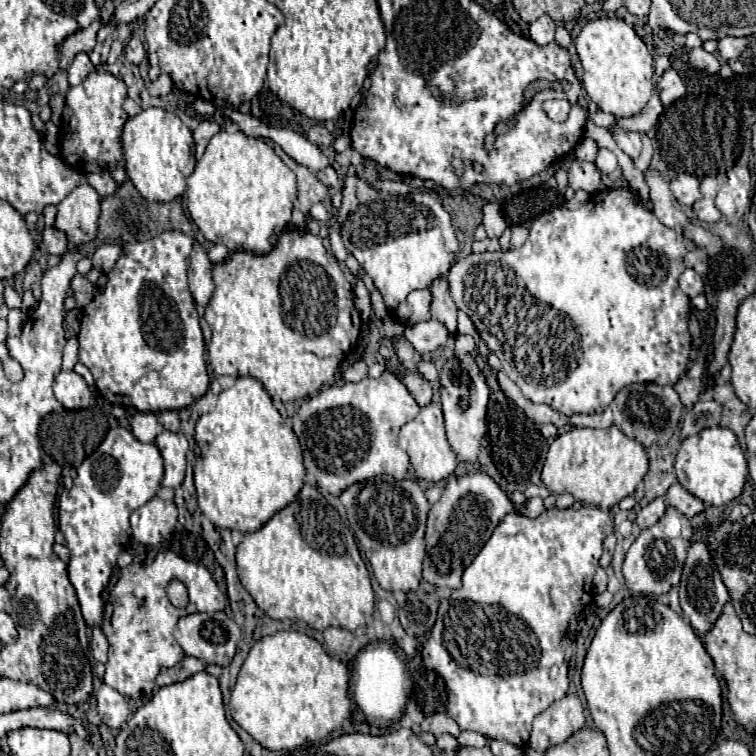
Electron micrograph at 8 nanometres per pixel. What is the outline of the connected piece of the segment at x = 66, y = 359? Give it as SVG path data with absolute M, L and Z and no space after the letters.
M70 337L64 346L62 369L73 370L76 363L78 363L78 341L76 341L76 337Z

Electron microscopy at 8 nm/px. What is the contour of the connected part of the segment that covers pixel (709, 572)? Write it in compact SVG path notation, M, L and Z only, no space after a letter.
M694 543L690 549L688 549L688 559L686 559L686 565L684 565L684 571L682 571L682 581L680 581L680 607L684 611L684 615L690 619L690 625L694 627L694 631L698 635L704 635L708 633L716 619L720 617L720 611L724 609L724 603L728 601L728 591L720 579L720 573L716 571L712 559L710 559L710 553L708 553L708 547L706 543Z

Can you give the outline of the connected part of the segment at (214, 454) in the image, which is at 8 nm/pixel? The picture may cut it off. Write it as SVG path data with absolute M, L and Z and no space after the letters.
M238 377L230 389L224 389L218 395L214 411L198 419L194 439L196 439L194 453L197 459L198 453L202 451L200 457L202 473L198 473L200 481L194 481L198 491L198 505L206 515L206 519L210 519L220 529L230 531L238 529L240 533L258 531L268 519L272 519L272 515L276 515L276 511L292 503L292 499L296 499L296 495L300 493L300 487L304 487L306 471L296 433L280 417L264 385L254 377Z

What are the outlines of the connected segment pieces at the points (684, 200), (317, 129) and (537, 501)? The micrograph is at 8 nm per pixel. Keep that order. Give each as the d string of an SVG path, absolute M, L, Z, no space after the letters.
M680 173L670 181L670 191L680 205L694 205L700 199L700 183L694 175Z
M312 125L306 135L308 135L308 139L310 139L312 143L320 145L322 149L328 149L328 147L332 145L332 139L334 139L334 137L330 135L330 131L328 131L326 127L322 127L322 125Z
M532 497L528 503L526 503L526 511L524 515L530 517L530 519L536 519L538 515L544 513L544 505L542 505L542 499L540 497Z

